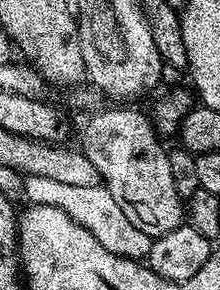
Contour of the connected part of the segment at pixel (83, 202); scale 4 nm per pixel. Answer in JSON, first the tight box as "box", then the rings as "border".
{"box":[22,175,153,261],"border":[[[36,175],[25,177],[22,183],[24,183],[24,194],[30,204],[48,205],[48,207],[64,210],[78,225],[84,226],[96,238],[100,246],[111,251],[112,254],[127,260],[137,261],[141,261],[149,255],[153,239],[132,225],[131,220],[124,214],[124,210],[117,205],[116,198],[113,198],[105,185],[99,184],[96,187],[69,186],[65,185],[64,182],[53,181],[52,178]]]}

